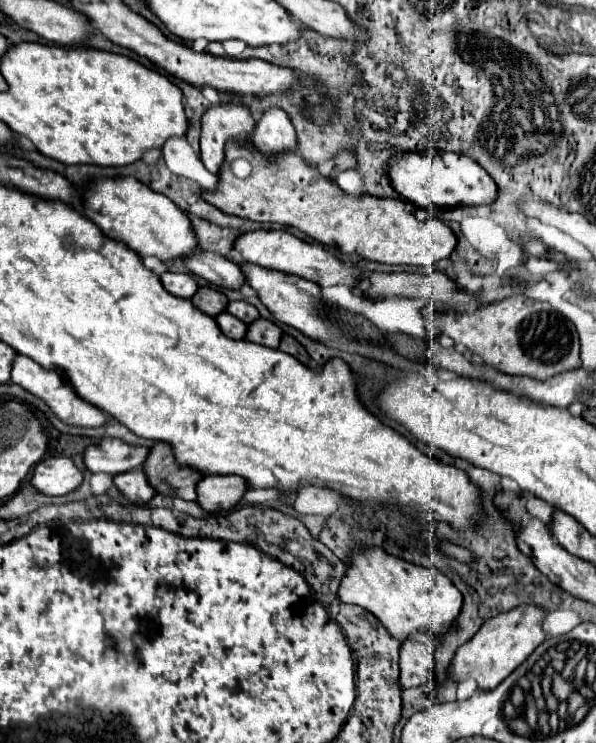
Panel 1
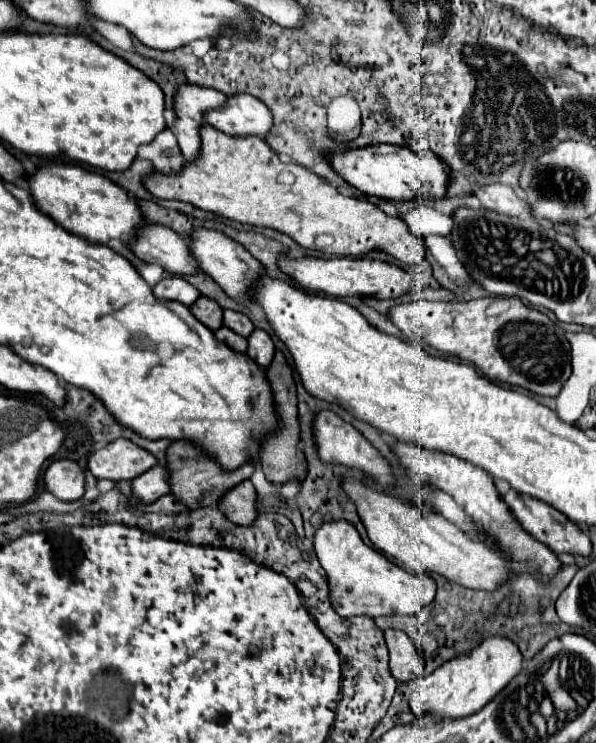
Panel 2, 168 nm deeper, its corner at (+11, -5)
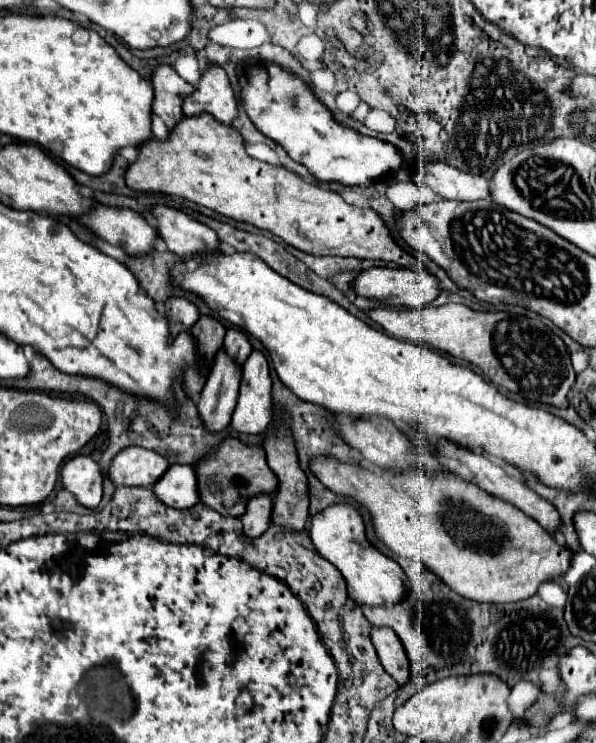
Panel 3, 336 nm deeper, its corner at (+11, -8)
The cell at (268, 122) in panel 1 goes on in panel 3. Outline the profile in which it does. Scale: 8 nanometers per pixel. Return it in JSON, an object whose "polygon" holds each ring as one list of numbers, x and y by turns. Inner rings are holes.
{"polygon":[[208,65,202,73,196,93,192,97,184,97,184,115,210,113,220,123,232,123,238,113,238,101,226,77,226,71,220,65]]}

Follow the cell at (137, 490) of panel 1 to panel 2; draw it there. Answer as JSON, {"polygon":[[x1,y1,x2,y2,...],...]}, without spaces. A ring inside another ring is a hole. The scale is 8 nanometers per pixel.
{"polygon":[[156,464,154,468,146,470,144,474,136,476,132,482,132,494,142,502,142,504,152,504,160,496,170,492,168,486,168,472,164,466]]}

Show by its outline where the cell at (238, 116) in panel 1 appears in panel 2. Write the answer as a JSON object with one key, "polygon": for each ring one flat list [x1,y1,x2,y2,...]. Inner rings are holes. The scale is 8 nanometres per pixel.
{"polygon":[[194,84,180,86,174,98,176,120,168,128,178,138,178,144,186,162,194,162,200,154,200,148,202,148,200,128,206,124,204,122,206,112,222,108,226,100,228,100,226,94,212,88,200,88]]}

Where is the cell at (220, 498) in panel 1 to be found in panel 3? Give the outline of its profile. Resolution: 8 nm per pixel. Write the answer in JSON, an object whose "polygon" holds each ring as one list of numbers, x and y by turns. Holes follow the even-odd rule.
{"polygon":[[258,495,254,499,250,499,246,513,240,517,242,525,244,525,244,533,248,537,260,537,272,523,272,503,274,499,270,495]]}

